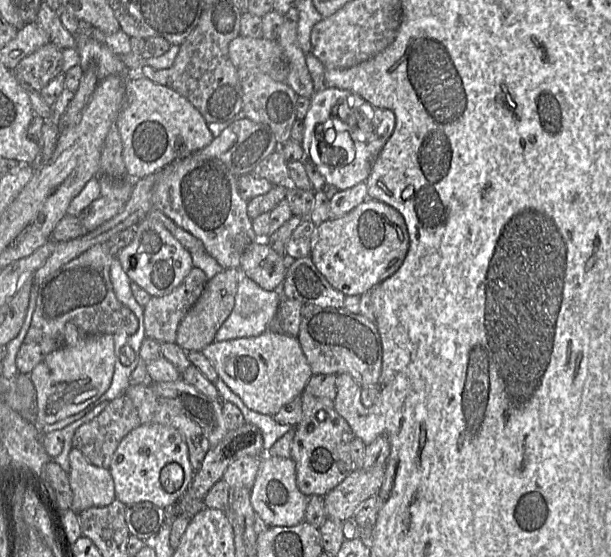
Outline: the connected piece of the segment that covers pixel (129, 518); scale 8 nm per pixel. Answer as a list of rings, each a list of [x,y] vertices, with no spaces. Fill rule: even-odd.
[[[149,501],[126,505],[125,521],[130,535],[146,541],[159,531],[164,521],[164,508]]]

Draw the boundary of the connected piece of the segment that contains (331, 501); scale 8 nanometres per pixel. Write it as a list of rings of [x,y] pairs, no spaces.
[[[386,464],[368,469],[353,470],[340,484],[324,496],[327,517],[342,522],[352,519],[360,505],[378,494],[386,471]]]

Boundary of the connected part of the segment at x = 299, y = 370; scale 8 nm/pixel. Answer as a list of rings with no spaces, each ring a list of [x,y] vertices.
[[[269,330],[256,337],[215,341],[201,352],[210,361],[218,377],[249,409],[270,416],[301,396],[312,376],[297,337]]]

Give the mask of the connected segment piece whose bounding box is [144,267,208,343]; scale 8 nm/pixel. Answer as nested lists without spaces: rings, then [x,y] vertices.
[[[193,267],[172,292],[152,297],[144,306],[146,337],[160,343],[175,342],[180,322],[201,296],[207,281],[204,271]]]

